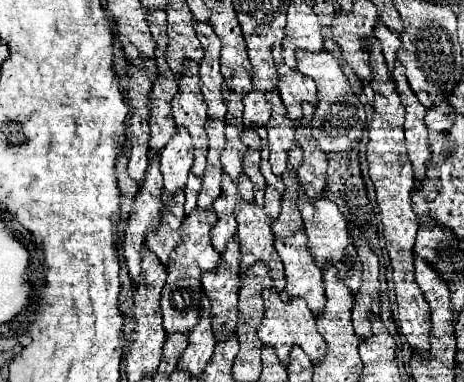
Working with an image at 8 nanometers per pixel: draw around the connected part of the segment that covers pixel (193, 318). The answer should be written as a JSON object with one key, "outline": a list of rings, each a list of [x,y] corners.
{"outline":[[[195,208],[191,214],[185,214],[183,228],[181,228],[181,242],[171,254],[171,260],[167,264],[167,282],[161,292],[161,314],[163,314],[163,326],[165,332],[183,332],[189,334],[191,328],[199,322],[199,300],[201,300],[201,272],[215,270],[219,264],[219,252],[211,246],[209,232],[215,226],[217,216],[213,208],[207,208],[203,212],[201,208]]]}

